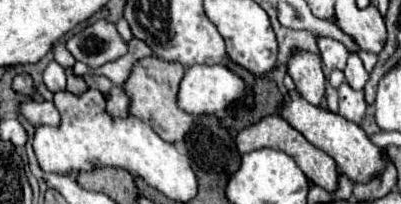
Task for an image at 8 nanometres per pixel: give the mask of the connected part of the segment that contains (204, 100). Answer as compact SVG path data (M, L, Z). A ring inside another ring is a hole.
M197 64L185 70L185 76L181 80L179 88L179 108L189 112L189 114L217 114L231 106L235 100L239 100L245 94L245 84L243 78L239 78L235 72L231 72L223 64Z

